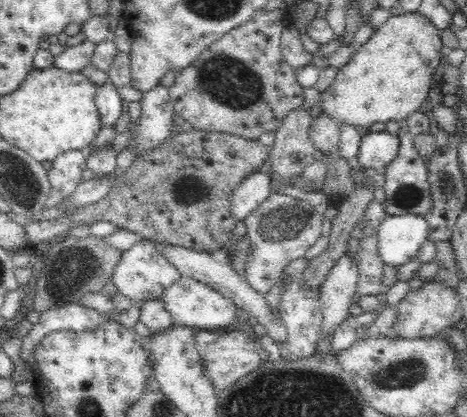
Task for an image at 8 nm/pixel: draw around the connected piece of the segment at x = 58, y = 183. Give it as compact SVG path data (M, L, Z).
M70 150L58 155L47 171L51 189L47 196L50 206L62 204L74 188L82 182L82 171L87 168L85 151Z

